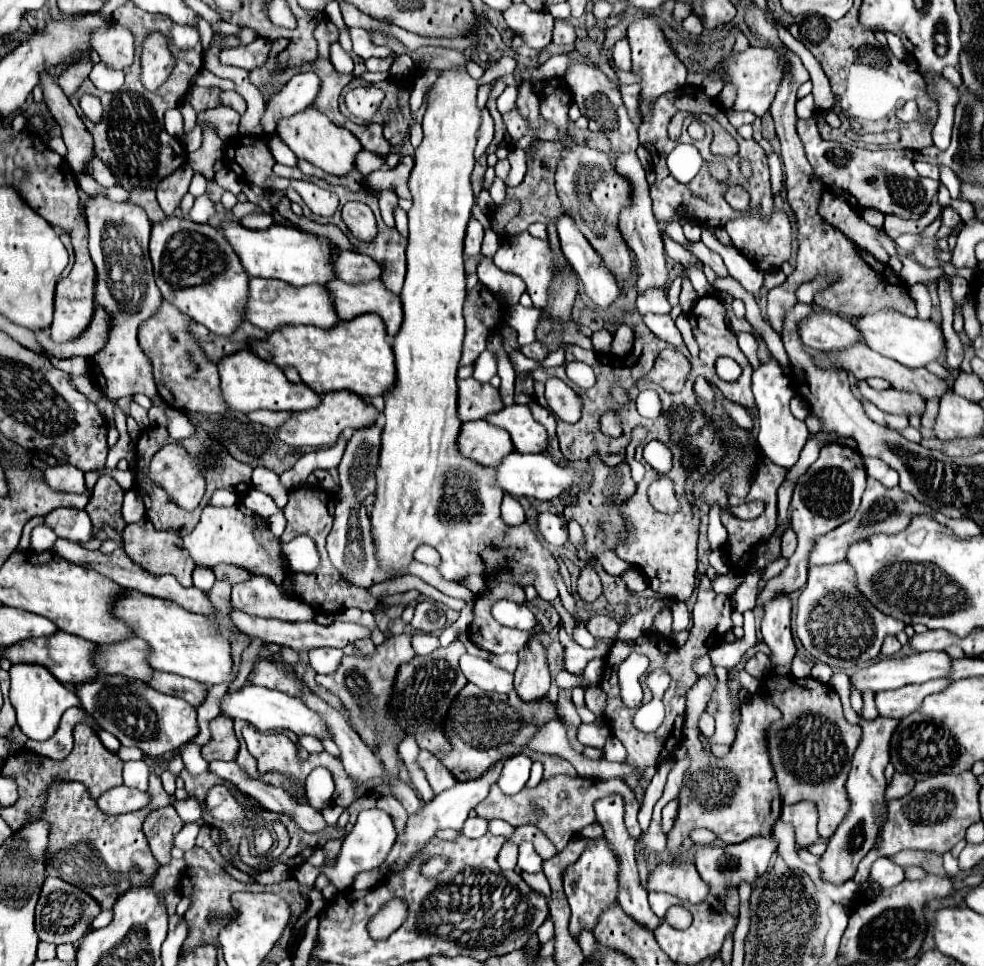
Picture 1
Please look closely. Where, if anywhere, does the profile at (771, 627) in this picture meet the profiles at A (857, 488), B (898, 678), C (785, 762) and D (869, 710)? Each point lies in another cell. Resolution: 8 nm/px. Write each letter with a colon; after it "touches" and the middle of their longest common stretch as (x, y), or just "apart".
A: touches (772, 598)
B: apart
C: touches (782, 674)
D: apart

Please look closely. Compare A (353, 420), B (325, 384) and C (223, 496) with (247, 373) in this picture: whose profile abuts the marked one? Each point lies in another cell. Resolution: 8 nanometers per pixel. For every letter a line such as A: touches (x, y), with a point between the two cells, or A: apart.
A: touches (312, 408)
B: touches (266, 359)
C: apart

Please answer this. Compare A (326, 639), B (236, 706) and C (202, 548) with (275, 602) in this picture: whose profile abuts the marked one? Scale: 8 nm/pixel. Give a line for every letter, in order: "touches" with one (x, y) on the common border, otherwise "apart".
A: touches (270, 618)
B: apart
C: touches (266, 577)

